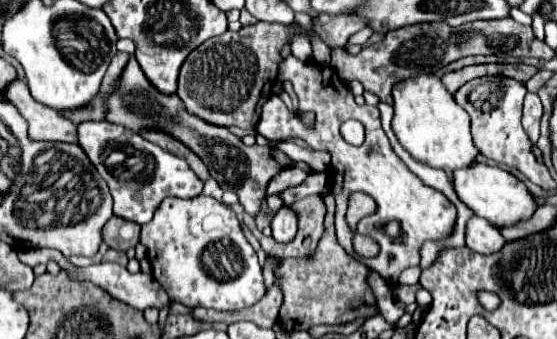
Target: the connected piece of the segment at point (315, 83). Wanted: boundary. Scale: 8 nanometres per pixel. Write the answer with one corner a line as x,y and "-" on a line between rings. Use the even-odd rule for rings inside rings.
287,57
281,63
279,69
279,79
289,79
293,83
293,89
299,97
299,111
289,113
285,103
279,96
271,96
267,103
263,105
263,117
257,123
257,131
273,141
281,143
287,141
289,137
301,137
305,139
313,149
323,149
331,153
331,169
333,169
333,179
331,187
335,191
335,201
337,201
337,213
335,213
335,225
337,225
337,239
339,245
351,255
351,237
353,231
345,223
345,211
347,211
347,199
353,191
365,191
369,193
379,209
375,215
369,215
359,221
357,233
371,237
379,245
379,255
371,259
359,259
363,265
371,267
373,271
377,269
383,279
389,283
397,283
403,269
407,267
419,267
421,261
421,247
425,241
439,241
451,233
455,227
455,205
447,201
439,191
423,185
405,165
403,161
393,153
385,131
381,129
379,121
379,109
369,107
369,105
357,105
353,101
353,93
349,93
347,85
341,83
337,73
329,67
317,69
315,63
301,63
295,57
-
301,111
315,111
317,121
313,127
307,127
299,121
-
347,119
359,119
365,125
365,143
355,147
349,145
339,129

